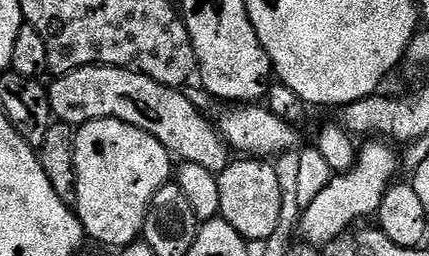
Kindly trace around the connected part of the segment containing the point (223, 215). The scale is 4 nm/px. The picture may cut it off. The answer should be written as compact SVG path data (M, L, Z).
M236 158L217 175L216 180L221 203L219 219L230 222L244 240L268 240L278 229L279 212L282 210L282 189L274 163L264 158Z

